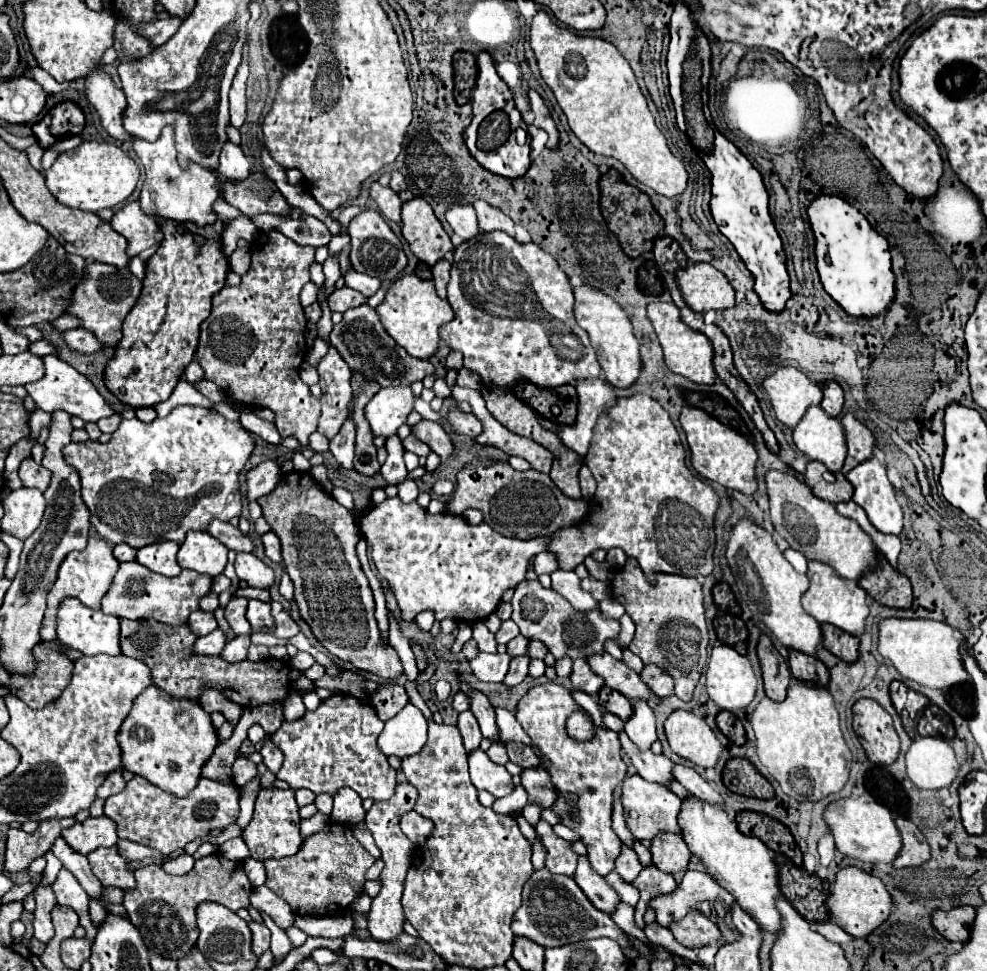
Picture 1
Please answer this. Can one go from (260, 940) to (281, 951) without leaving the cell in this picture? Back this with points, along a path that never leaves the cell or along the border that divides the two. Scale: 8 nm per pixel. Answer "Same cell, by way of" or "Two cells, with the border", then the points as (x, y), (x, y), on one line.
Two cells, with the border (263, 922), (266, 926), (268, 926), (271, 932), (270, 950)

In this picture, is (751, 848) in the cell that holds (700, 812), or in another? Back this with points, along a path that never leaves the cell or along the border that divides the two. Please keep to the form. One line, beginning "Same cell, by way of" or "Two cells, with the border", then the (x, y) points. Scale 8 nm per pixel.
Same cell, by way of (710, 833)

